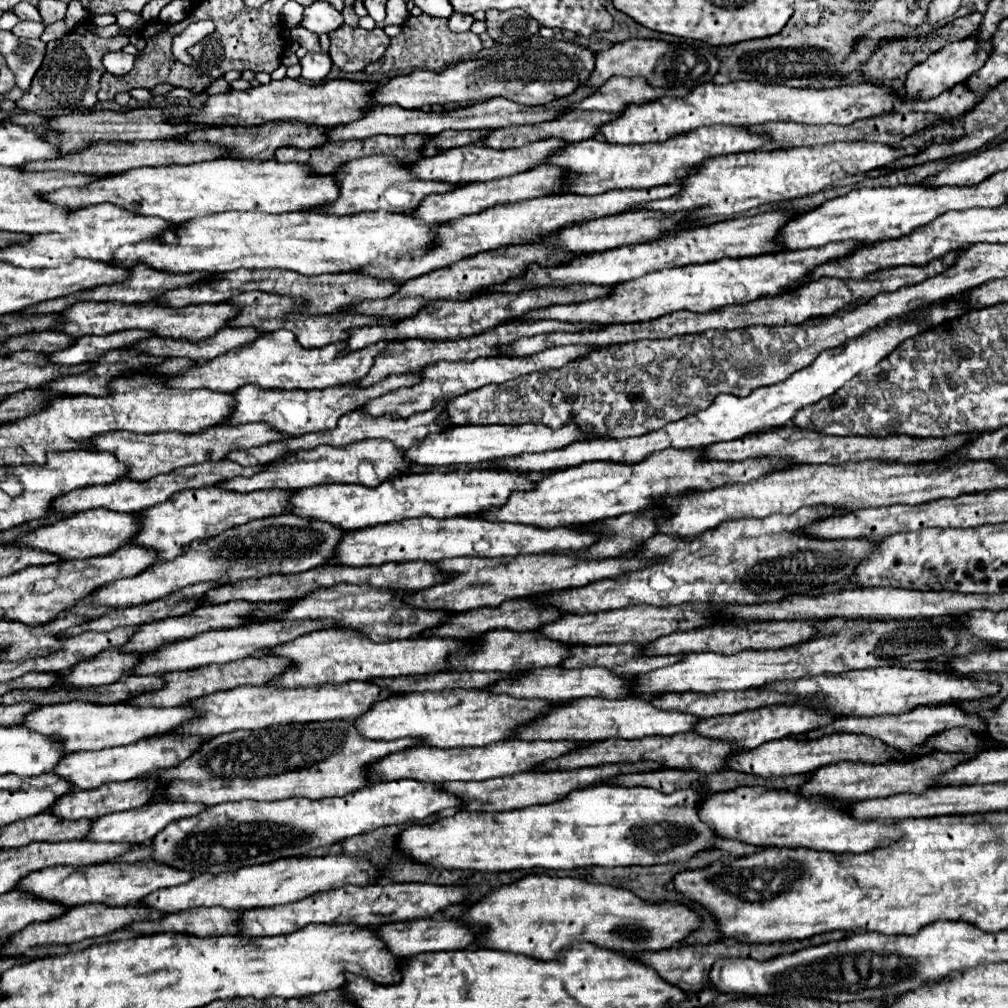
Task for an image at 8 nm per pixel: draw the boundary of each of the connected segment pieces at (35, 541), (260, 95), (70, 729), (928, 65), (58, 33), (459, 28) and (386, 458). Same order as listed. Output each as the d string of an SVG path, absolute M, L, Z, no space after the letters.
M95 508L95 510L85 510L85 512L71 514L67 518L61 518L55 524L25 532L25 534L17 536L13 544L21 546L21 548L25 546L25 548L49 552L49 554L59 556L61 560L91 558L91 556L105 556L109 552L115 552L119 546L129 542L129 536L133 536L133 530L137 530L137 520L133 520L133 514Z
M283 78L271 80L267 86L255 86L245 92L225 92L209 96L203 108L197 114L191 114L187 120L191 124L229 124L229 126L259 126L267 122L303 122L311 126L331 128L333 124L347 124L361 116L361 108L369 106L369 92L375 84L359 84L349 80L329 80L323 84L305 84L299 80Z
M67 702L67 704L49 704L41 706L35 712L29 712L29 716L23 718L21 726L51 736L51 740L59 740L65 752L85 752L85 750L103 750L113 746L125 746L139 742L143 738L159 736L169 732L169 728L177 728L177 724L183 724L189 720L193 712L189 708L133 708L125 704L85 704L85 702Z
M977 34L969 36L961 42L953 42L949 46L945 46L943 50L935 52L933 56L929 56L925 62L917 64L915 68L911 68L911 72L905 78L905 102L913 102L913 100L931 100L935 96L939 96L941 92L953 88L955 84L965 82L977 68L981 68L981 64L985 64L989 56L989 44L977 44Z
M58 20L45 28L40 39L43 42L48 43L52 40L60 40L66 33L64 21Z
M453 12L451 16L449 16L449 28L453 30L453 32L465 32L465 30L469 30L471 28L471 24L473 24L475 20L473 20L473 16L471 14L461 14L461 12Z
M365 440L357 444L349 444L349 448L329 448L329 446L317 446L315 450L299 450L295 454L285 454L281 460L273 460L263 466L261 472L245 478L233 478L233 480L223 480L217 486L229 492L253 492L253 490L271 490L271 488L281 488L281 490L297 490L305 486L317 486L317 484L333 484L333 482L347 482L347 484L367 484L367 486L377 486L381 480L387 480L389 476L397 476L405 472L411 464L405 464L401 460L399 448L393 448L387 440Z

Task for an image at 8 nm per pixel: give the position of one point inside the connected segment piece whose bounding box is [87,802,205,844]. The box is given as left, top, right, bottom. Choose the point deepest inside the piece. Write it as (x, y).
(138, 826)

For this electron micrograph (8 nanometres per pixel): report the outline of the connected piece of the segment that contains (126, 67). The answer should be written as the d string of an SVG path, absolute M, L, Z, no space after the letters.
M123 50L119 52L109 52L103 56L103 66L107 72L111 74L117 74L117 76L123 76L127 72L133 70L133 64L135 64L135 56L131 54L125 54Z

